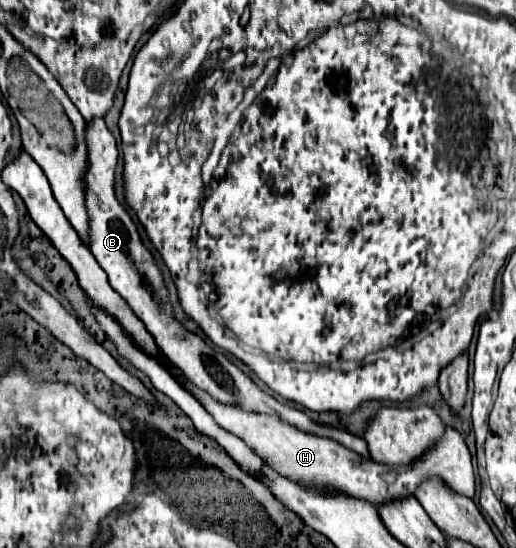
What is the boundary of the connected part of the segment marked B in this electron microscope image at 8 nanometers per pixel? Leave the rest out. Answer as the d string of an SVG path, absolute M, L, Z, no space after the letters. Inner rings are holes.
M95 119L93 123L87 123L85 141L87 141L89 167L83 173L83 183L85 183L85 209L89 211L89 249L91 249L93 257L97 259L97 263L101 265L101 269L107 273L109 285L129 303L133 313L145 323L147 331L155 337L157 345L171 359L171 363L177 365L183 371L183 375L187 375L193 381L193 385L201 387L209 395L213 395L213 399L217 399L219 403L237 405L243 411L279 417L281 421L297 427L299 431L333 439L333 441L341 443L343 447L359 453L361 457L371 459L369 449L365 447L365 439L359 439L343 429L317 425L303 411L299 411L291 405L281 405L269 393L261 391L223 353L217 353L211 347L207 347L207 343L201 337L187 331L185 325L173 317L161 271L157 271L153 255L141 245L137 227L131 221L129 213L115 199L113 175L115 175L115 167L117 167L117 145L103 119Z

